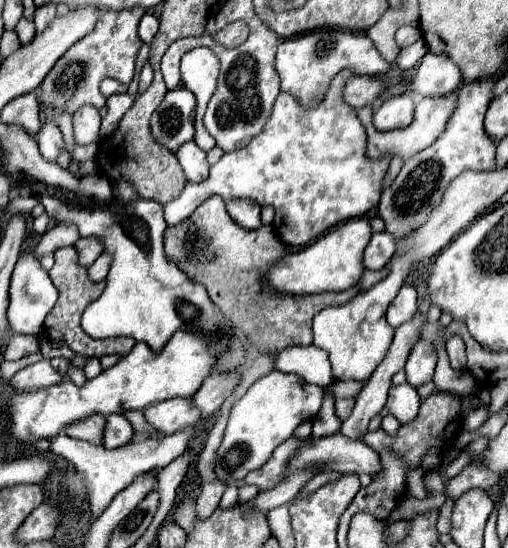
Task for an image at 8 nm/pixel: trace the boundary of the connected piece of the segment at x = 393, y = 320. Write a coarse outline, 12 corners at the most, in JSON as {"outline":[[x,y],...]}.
{"outline":[[402,286],[386,312],[398,328],[416,312],[416,290]]}

